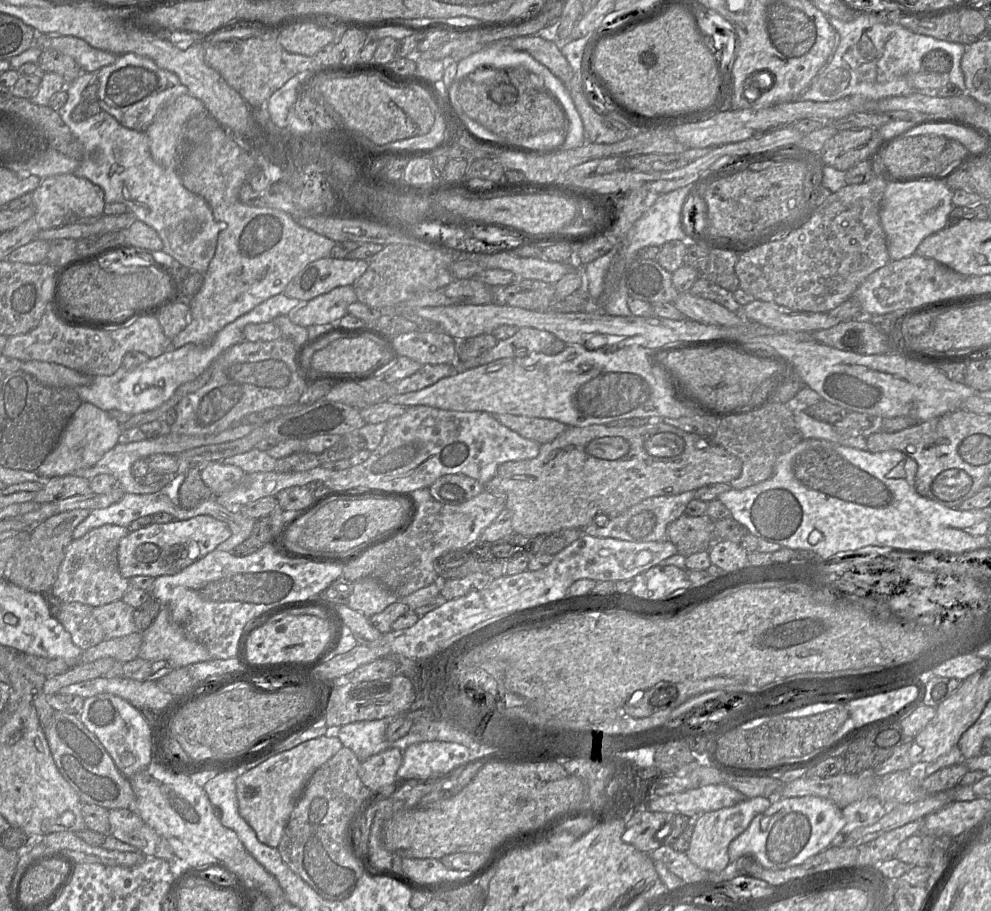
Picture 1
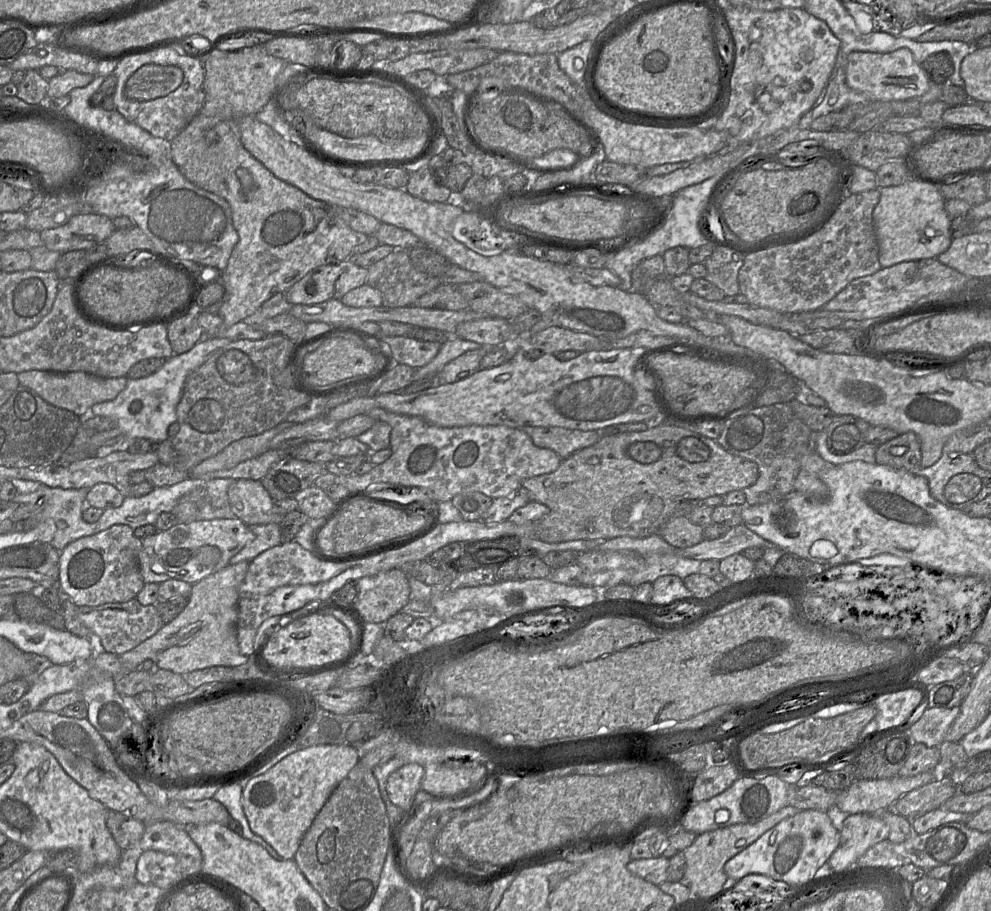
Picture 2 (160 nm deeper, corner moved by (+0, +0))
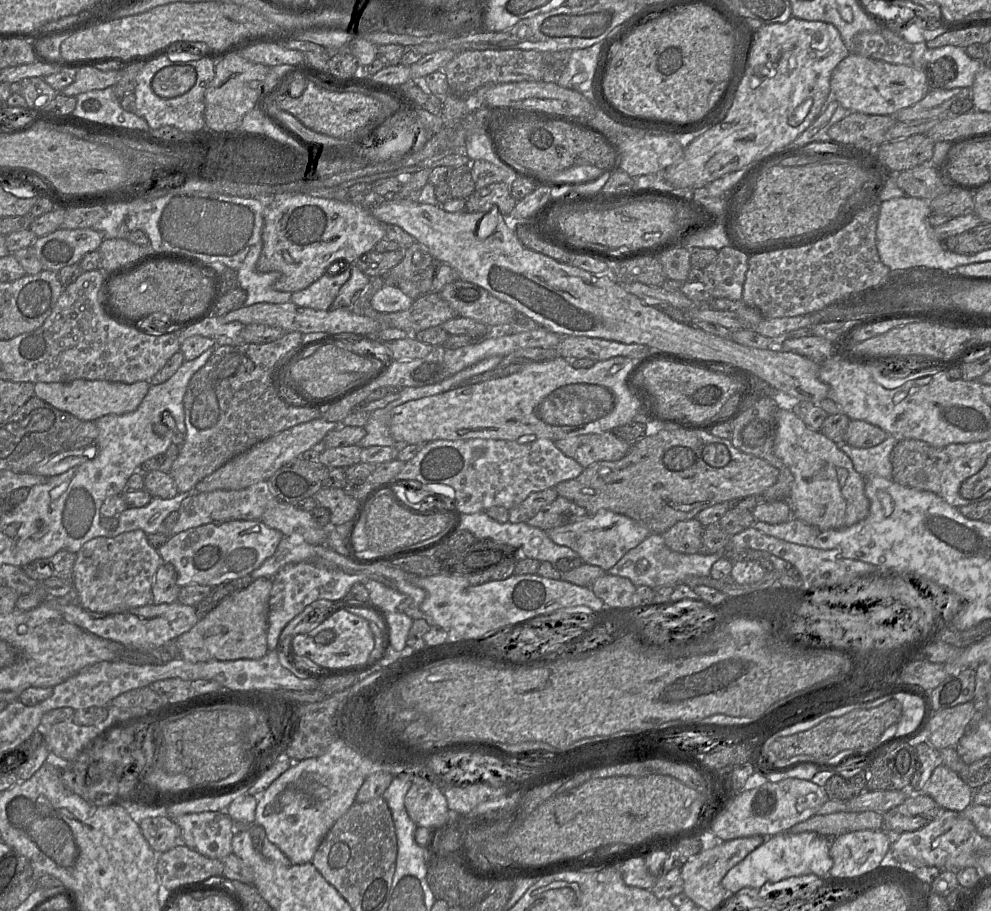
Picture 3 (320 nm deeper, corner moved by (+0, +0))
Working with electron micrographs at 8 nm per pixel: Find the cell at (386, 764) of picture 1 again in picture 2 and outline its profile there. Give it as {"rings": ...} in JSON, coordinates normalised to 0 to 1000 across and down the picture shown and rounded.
{"rings":[[[410,838],[392,854],[390,867],[394,879],[414,896],[418,892],[418,875],[425,866],[428,842]]]}

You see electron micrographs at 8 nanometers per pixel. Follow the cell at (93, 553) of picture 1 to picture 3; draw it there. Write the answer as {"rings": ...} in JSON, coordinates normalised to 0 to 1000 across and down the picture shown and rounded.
{"rings":[[[143,582],[114,589],[101,588],[87,595],[77,607],[74,622],[74,660],[94,671],[113,671],[146,665],[153,660],[153,641],[164,618],[159,603],[152,599]]]}

